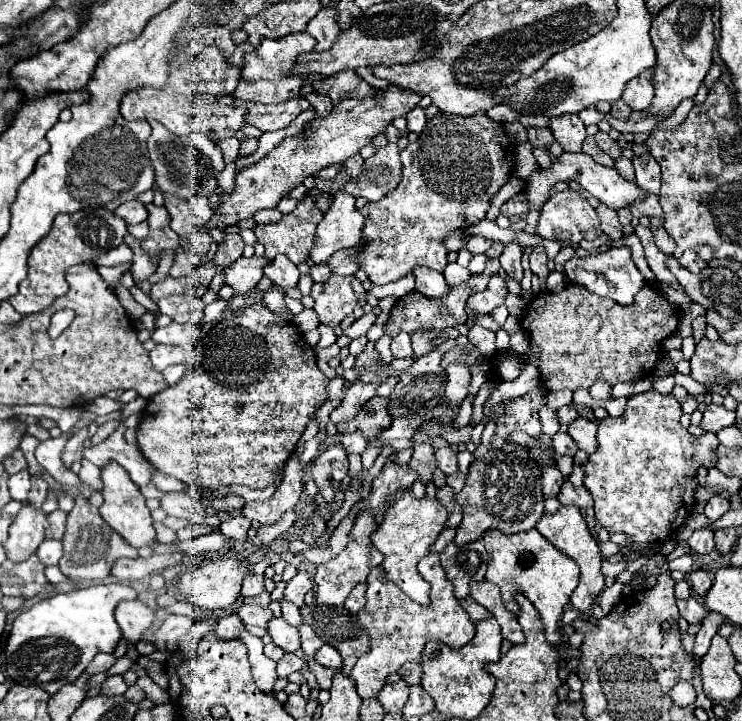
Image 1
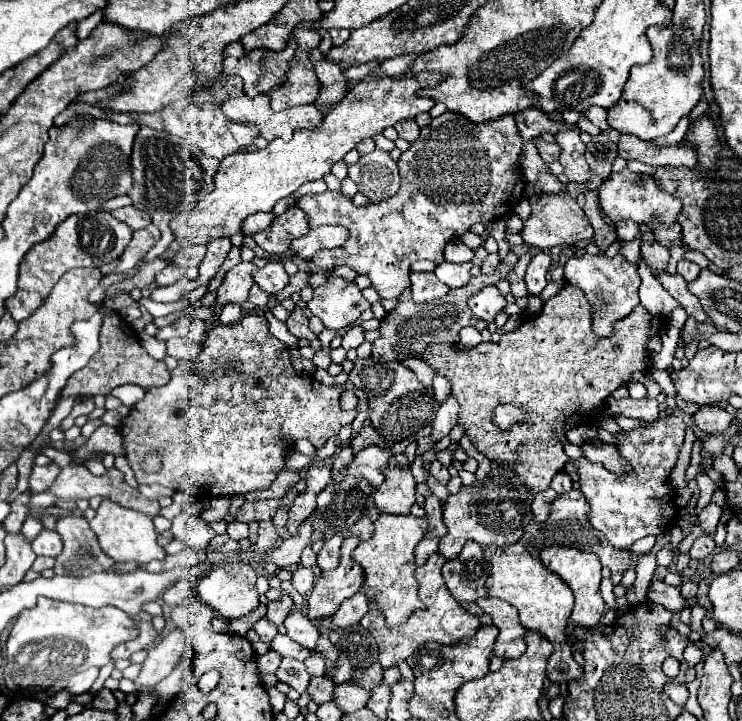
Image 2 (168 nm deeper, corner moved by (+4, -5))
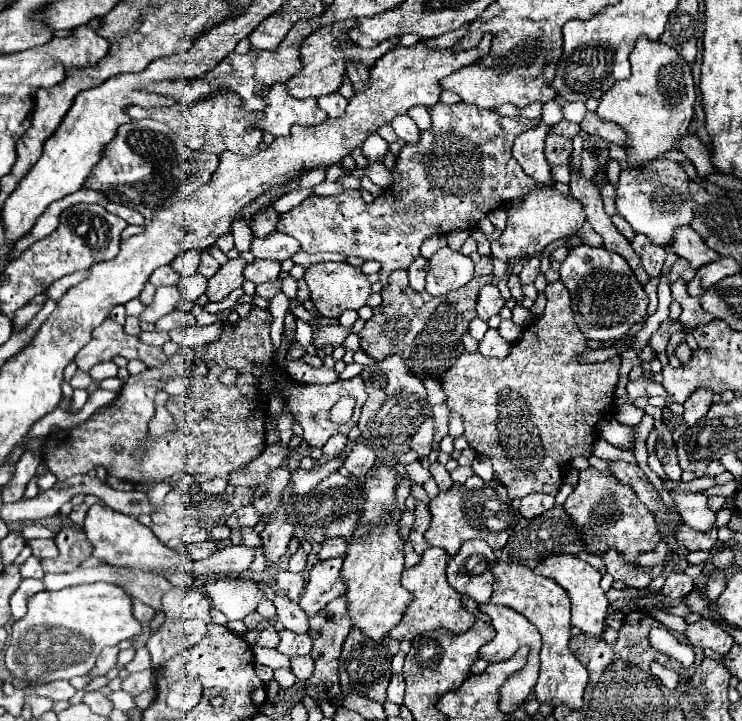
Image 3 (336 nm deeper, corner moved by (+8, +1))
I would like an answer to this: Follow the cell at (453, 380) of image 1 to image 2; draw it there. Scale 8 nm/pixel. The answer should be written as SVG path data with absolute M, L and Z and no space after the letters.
M449 394L445 398L445 402L441 404L441 408L437 410L437 418L433 422L433 432L431 436L435 440L441 440L445 434L451 432L451 428L457 424L457 414L459 414L459 404L453 398L453 394Z

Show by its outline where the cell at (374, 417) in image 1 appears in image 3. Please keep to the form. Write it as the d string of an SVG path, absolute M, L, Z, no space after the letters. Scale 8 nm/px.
M355 442L343 462L343 466L351 474L367 474L369 468L373 468L373 464L375 464L375 452L363 442Z

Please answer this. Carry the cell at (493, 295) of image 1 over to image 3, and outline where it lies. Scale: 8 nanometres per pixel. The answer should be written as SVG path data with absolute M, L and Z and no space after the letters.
M489 284L489 286L481 288L479 300L477 300L477 314L479 314L481 320L487 322L491 316L499 314L499 310L501 310L503 306L505 306L505 300L503 300L503 296L499 294L497 286Z

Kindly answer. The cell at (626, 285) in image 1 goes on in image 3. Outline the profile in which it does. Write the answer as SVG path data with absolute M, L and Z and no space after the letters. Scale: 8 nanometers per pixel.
M581 244L569 250L567 258L561 262L559 274L571 296L575 324L585 334L585 338L601 342L615 340L629 334L633 324L645 322L649 298L629 264L619 254Z

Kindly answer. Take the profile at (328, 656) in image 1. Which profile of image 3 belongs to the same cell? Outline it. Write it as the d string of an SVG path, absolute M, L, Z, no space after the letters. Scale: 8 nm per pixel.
M303 656L303 658L291 658L291 670L299 680L307 680L313 674L313 658Z

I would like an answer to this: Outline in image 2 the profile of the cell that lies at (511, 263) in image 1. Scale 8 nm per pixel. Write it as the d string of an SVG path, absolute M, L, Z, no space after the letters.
M511 270L509 272L509 276L507 276L507 280L511 282L511 294L517 298L517 296L527 296L527 286L525 286L525 282Z

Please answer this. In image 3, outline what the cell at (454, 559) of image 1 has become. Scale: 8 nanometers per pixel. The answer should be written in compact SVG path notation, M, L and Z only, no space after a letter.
M481 540L465 542L457 556L447 564L449 584L463 596L485 604L493 592L491 566L497 562L495 552Z

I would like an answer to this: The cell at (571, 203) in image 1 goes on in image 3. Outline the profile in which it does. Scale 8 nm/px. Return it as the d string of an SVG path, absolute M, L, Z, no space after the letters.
M535 188L519 204L509 208L507 228L499 240L491 242L491 256L503 262L519 258L541 258L547 244L559 238L573 236L581 230L585 222L585 210L573 196L563 196L555 188Z

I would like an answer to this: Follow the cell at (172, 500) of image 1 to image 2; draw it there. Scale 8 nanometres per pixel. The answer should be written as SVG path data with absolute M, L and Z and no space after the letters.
M181 512L179 516L173 518L171 532L175 538L183 540L189 548L195 548L195 550L205 548L207 542L215 536L215 532L211 530L211 526L205 520L189 512Z

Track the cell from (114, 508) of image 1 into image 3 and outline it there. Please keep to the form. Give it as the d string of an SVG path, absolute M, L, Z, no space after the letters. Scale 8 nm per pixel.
M91 506L85 518L85 534L87 540L93 546L93 556L109 566L117 566L117 568L139 568L139 570L151 570L157 572L159 568L163 570L177 570L177 572L189 572L189 558L169 546L165 546L163 542L157 540L157 536L153 534L151 528L143 526L137 522L137 518L115 512L107 506Z

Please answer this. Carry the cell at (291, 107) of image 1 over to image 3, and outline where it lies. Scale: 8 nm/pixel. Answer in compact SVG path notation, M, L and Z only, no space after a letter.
M273 84L273 88L269 88L269 94L283 94L283 96L277 98L277 102L273 102L265 110L265 112L269 112L269 116L261 118L257 122L257 128L271 132L273 136L289 134L289 128L293 124L317 126L327 120L327 112L317 106L315 98L305 98L305 100L293 98L287 92L285 84Z

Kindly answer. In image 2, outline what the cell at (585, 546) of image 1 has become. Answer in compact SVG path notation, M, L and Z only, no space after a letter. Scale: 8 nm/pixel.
M549 546L549 548L543 548L541 562L549 570L553 570L555 574L559 574L563 578L563 582L567 582L567 586L573 590L575 608L571 612L571 618L579 626L597 626L599 620L601 620L601 614L605 612L605 602L603 602L601 592L599 592L599 582L601 582L601 562L599 562L599 558L595 554L581 552L577 548Z

